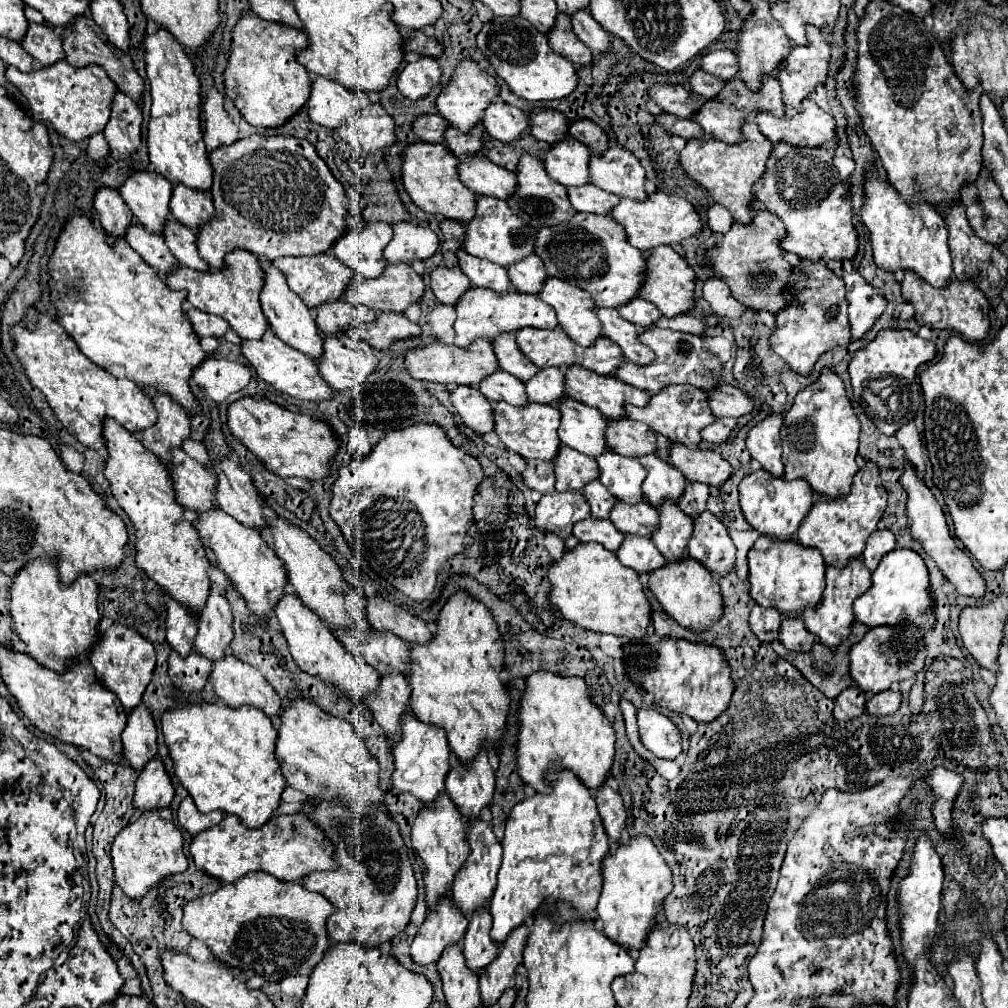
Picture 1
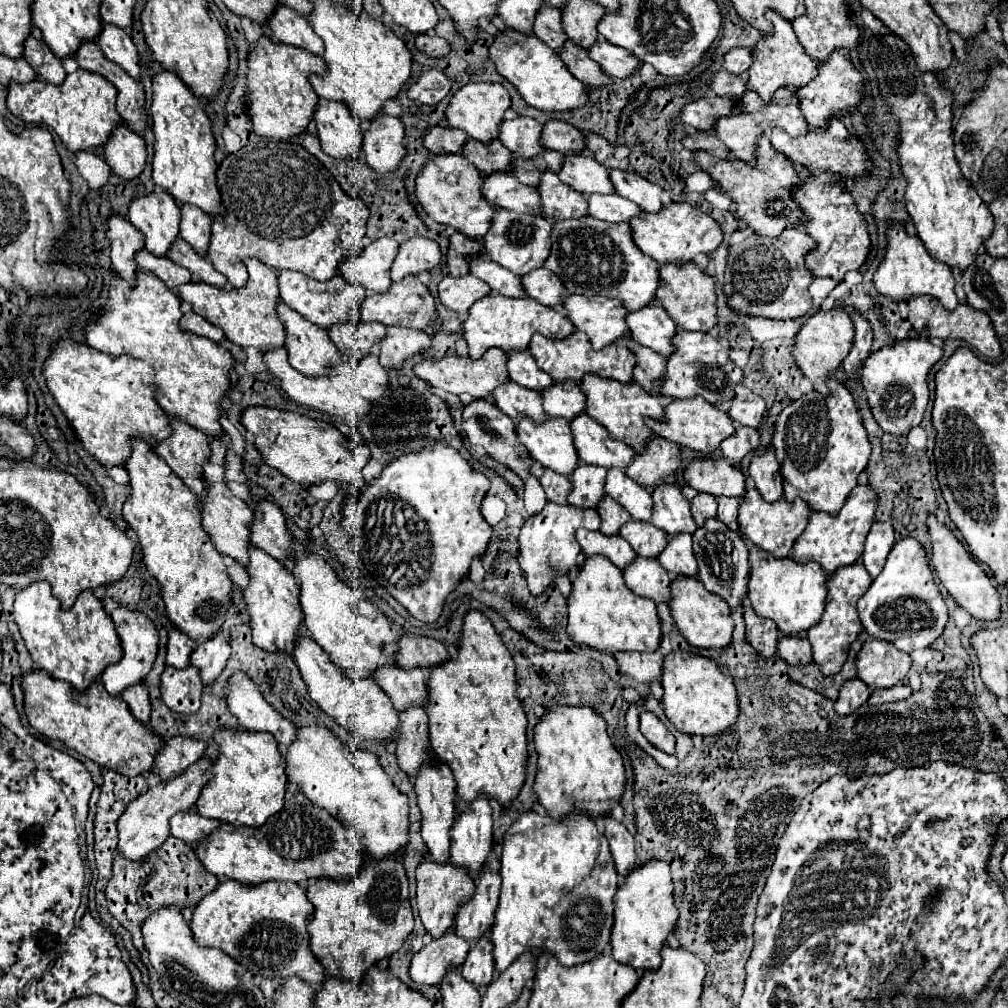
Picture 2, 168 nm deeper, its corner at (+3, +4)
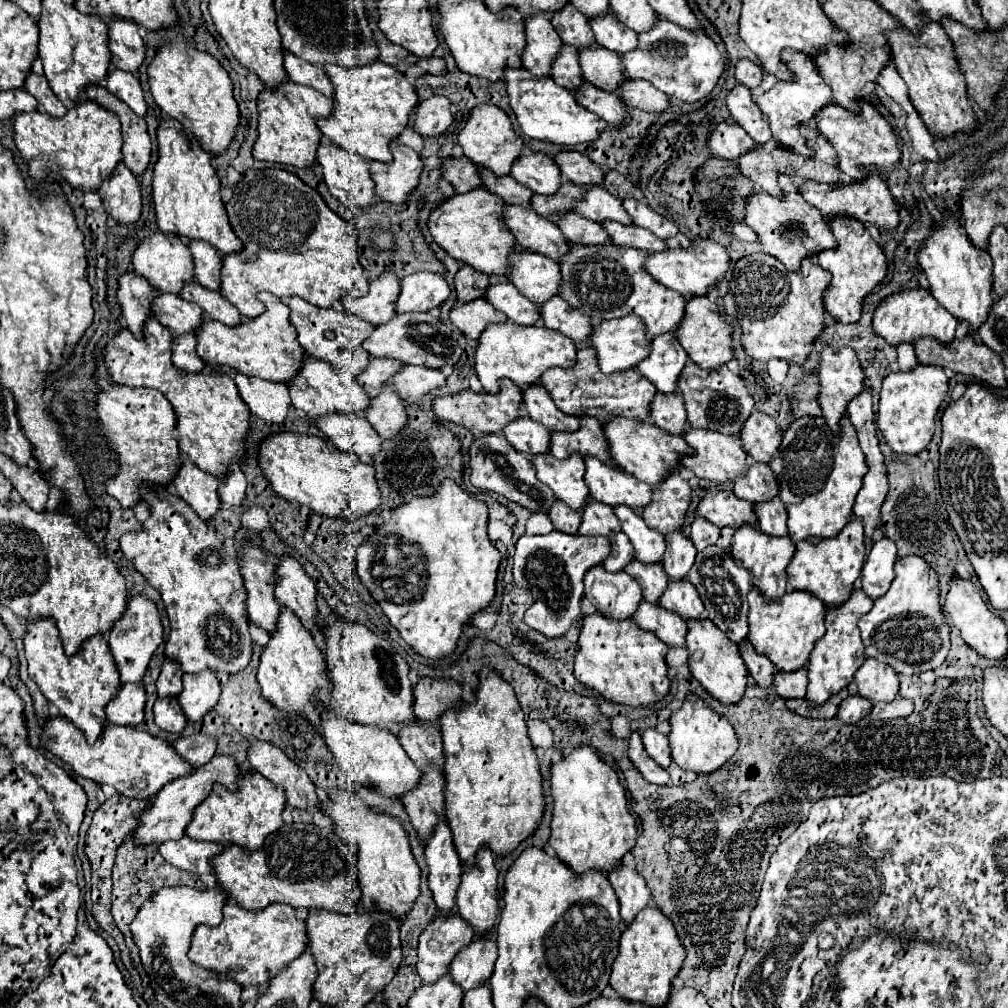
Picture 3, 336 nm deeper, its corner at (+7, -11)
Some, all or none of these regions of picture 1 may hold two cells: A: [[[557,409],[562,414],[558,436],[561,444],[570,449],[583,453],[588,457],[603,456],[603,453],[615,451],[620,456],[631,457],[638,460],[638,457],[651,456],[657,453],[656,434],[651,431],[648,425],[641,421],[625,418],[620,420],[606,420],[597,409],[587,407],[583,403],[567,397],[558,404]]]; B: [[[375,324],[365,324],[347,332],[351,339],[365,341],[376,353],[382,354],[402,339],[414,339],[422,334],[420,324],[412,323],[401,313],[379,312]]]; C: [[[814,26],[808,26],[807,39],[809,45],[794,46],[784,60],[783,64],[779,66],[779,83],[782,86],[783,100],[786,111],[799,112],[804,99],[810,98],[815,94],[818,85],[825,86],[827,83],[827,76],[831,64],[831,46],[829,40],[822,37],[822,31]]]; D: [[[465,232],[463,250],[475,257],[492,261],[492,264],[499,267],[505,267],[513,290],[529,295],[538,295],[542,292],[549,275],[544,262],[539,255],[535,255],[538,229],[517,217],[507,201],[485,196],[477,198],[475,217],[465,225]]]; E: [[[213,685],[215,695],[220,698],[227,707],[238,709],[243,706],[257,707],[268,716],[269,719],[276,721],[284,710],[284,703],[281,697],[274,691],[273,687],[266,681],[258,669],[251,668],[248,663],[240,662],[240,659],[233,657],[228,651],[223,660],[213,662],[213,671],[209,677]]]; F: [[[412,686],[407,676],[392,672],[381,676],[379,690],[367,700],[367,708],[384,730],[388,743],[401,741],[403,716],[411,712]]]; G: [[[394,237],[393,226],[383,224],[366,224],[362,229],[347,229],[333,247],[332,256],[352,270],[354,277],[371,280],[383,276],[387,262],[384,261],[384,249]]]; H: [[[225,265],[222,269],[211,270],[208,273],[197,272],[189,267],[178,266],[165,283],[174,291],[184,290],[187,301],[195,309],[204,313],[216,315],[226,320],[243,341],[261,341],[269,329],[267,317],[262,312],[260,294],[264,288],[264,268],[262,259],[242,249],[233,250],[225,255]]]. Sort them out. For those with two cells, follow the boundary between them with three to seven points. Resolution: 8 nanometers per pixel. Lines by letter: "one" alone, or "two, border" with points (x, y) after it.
A: two, border (607, 420), (606, 442), (610, 450)
B: one
C: one
D: two, border (534, 254), (526, 256), (506, 268)
E: one
F: one
G: one
H: one

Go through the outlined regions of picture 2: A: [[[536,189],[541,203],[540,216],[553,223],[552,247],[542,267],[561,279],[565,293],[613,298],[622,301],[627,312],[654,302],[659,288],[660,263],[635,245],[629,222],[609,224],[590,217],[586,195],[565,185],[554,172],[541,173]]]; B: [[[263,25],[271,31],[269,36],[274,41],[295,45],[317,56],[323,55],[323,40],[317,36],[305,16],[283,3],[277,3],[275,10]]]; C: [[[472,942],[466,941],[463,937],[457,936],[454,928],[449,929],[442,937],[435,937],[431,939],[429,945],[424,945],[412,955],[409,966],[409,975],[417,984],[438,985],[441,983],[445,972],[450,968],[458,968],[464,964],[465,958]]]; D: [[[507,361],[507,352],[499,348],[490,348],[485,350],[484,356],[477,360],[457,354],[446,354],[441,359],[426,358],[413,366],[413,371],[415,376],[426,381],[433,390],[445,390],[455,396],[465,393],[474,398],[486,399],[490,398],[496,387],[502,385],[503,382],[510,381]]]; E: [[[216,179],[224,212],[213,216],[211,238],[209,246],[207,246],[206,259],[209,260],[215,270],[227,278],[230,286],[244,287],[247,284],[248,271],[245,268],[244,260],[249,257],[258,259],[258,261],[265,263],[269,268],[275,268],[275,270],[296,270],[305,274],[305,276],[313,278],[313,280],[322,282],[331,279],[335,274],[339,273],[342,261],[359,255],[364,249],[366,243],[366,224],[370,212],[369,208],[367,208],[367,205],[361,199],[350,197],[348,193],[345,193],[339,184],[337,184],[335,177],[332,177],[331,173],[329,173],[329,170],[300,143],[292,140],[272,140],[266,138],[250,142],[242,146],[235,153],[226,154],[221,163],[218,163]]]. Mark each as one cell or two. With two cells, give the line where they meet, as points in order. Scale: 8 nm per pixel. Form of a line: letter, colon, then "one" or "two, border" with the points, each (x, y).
A: two, border (588, 214), (576, 218), (556, 220), (553, 223)
B: one
C: one
D: one
E: one

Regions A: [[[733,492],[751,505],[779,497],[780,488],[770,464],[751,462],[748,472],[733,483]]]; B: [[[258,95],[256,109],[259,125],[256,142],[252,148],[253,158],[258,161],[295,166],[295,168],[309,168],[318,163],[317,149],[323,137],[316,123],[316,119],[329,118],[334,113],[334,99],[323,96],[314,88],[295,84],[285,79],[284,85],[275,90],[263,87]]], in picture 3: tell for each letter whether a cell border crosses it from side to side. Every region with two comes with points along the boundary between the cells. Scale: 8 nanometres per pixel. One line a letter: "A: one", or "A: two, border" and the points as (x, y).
A: one
B: one

